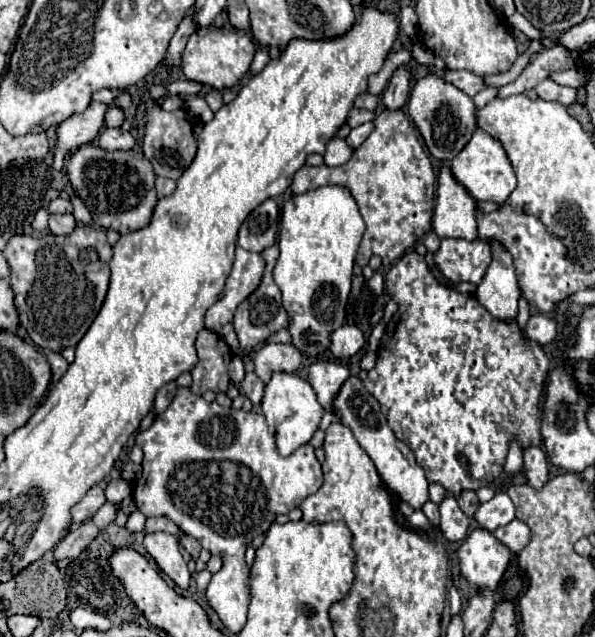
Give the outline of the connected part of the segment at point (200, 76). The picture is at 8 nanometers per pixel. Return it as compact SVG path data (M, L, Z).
M215 25L197 29L185 47L183 55L183 73L191 81L199 81L217 91L231 89L239 79L249 71L249 65L255 55L255 43L249 35L237 29L219 29Z

